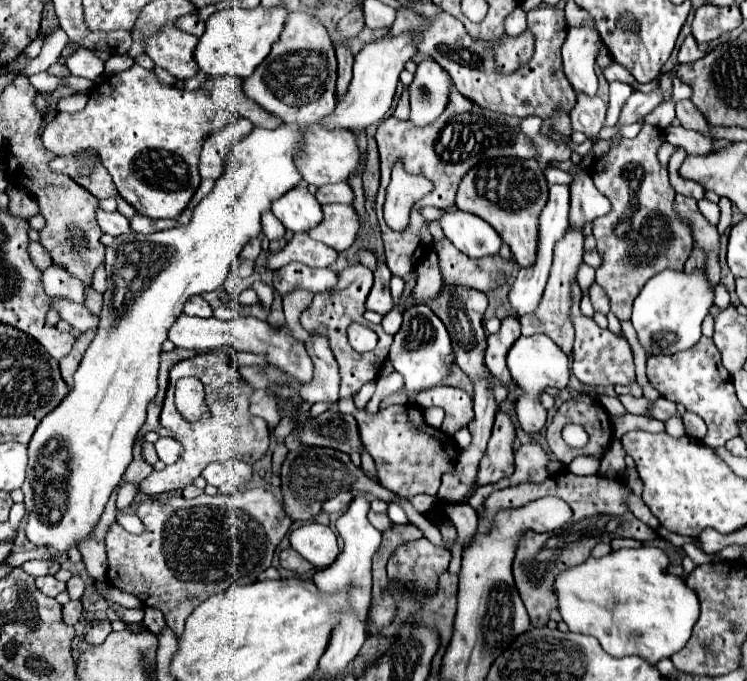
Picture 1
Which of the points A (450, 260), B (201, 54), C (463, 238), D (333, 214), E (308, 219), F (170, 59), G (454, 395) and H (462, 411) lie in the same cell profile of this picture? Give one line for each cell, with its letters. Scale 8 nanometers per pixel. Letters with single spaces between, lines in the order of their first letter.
A
B
C
D
E
F
G H

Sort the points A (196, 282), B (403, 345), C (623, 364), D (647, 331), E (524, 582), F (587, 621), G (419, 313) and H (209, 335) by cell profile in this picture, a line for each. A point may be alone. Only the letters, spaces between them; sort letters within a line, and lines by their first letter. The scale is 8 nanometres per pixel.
A
B G
C
D
E
F
H

